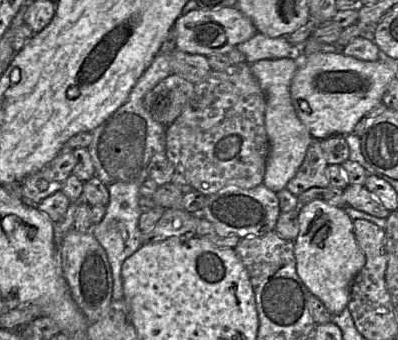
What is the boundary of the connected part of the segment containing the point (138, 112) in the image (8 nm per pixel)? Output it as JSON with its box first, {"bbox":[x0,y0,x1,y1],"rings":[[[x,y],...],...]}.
{"bbox":[88,54,172,300],"rings":[[[158,54],[132,88],[126,102],[106,121],[95,128],[88,147],[95,167],[95,176],[109,191],[109,202],[102,221],[90,227],[90,232],[104,248],[110,264],[113,289],[112,300],[123,299],[121,268],[123,262],[135,253],[141,244],[138,221],[143,213],[139,207],[140,187],[150,170],[167,159],[165,138],[167,126],[153,119],[144,107],[144,97],[159,82],[172,75],[171,54]]]}

